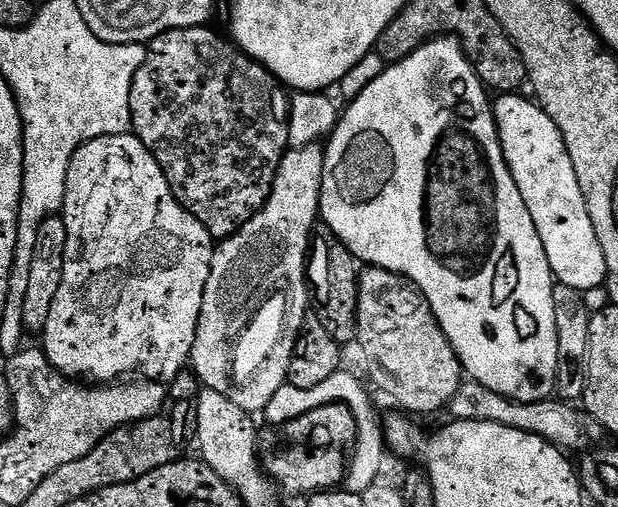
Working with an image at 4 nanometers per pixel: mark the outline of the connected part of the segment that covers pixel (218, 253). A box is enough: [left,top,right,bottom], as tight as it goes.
[191,143,324,413]

